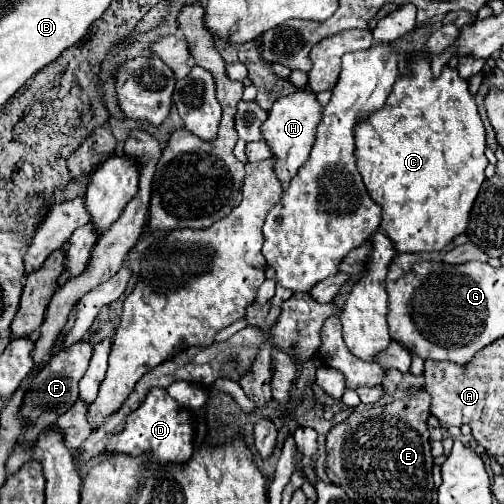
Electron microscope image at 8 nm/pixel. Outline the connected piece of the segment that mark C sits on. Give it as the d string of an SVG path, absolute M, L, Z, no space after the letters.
M409 62L403 66L387 102L383 108L367 114L365 118L359 118L359 122L355 124L355 142L357 142L357 166L359 166L359 172L363 176L363 182L371 194L371 198L383 208L383 222L381 222L381 228L389 234L389 238L395 242L395 248L399 252L431 252L431 250L441 250L445 248L457 234L463 234L465 228L467 228L467 222L469 222L469 212L471 212L471 206L479 194L479 188L485 180L485 174L483 170L487 168L489 160L485 156L485 150L487 150L487 142L485 142L485 128L483 128L483 122L481 122L481 116L477 112L477 104L475 104L475 96L469 92L469 82L465 78L459 76L457 68L451 68L451 66L443 66L443 72L441 76L433 76L431 72L431 62Z

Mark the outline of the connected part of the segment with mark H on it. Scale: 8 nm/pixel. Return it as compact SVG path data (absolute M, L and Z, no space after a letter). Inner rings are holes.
M299 90L295 94L283 96L269 110L269 118L261 126L261 134L267 142L267 146L271 148L271 154L275 160L273 170L275 170L281 186L289 186L289 182L297 174L299 166L307 160L307 154L311 150L311 142L315 140L315 130L317 130L321 114L323 114L323 108L315 100L315 94L311 94L309 90Z

